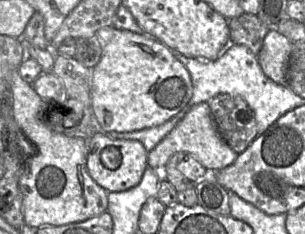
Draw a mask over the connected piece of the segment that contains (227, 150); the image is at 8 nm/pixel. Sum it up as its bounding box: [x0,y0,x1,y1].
[148,102,236,172]

